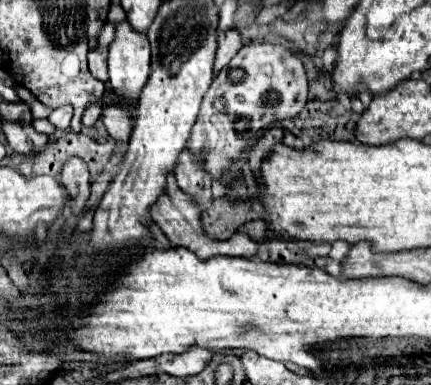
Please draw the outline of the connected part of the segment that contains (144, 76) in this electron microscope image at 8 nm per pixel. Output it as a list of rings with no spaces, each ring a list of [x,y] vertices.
[[[127,21],[119,23],[115,27],[115,39],[109,45],[109,81],[115,95],[135,103],[149,79],[149,61],[147,33],[135,31]]]

